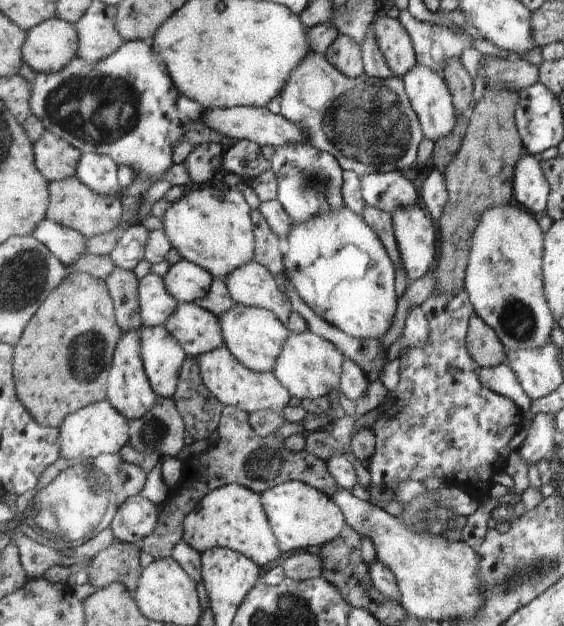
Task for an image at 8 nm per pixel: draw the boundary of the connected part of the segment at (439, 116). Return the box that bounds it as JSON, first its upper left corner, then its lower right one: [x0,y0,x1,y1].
[403,64,458,143]

